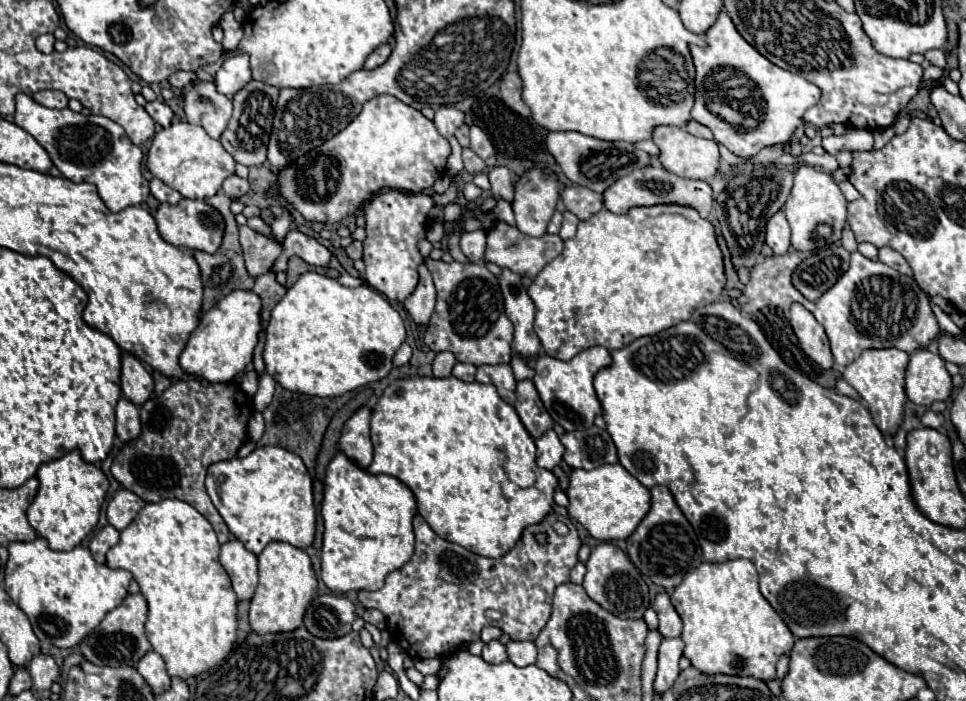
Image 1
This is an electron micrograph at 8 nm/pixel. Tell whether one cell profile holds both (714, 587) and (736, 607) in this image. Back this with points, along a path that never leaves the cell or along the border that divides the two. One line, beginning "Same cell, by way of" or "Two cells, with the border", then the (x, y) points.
Same cell, by way of (720, 602)

